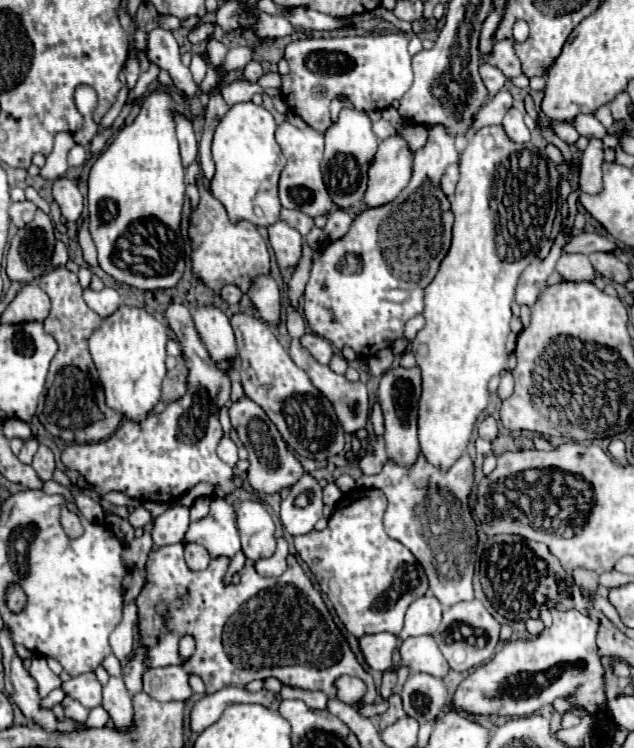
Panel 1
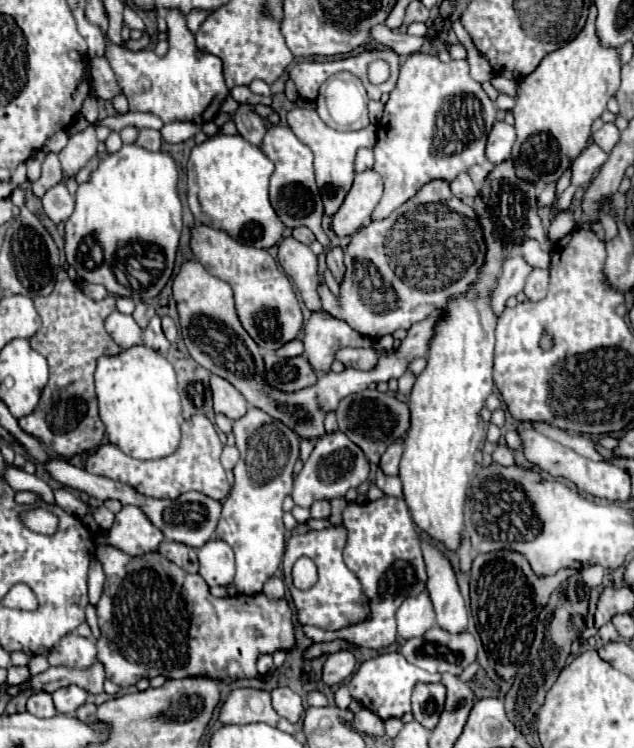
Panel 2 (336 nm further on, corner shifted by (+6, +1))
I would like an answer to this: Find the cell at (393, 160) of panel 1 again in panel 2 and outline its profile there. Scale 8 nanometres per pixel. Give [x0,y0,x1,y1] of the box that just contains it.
[333,169,383,237]

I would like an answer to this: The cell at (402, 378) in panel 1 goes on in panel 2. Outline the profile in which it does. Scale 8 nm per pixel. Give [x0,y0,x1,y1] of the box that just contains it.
[381,439,403,475]

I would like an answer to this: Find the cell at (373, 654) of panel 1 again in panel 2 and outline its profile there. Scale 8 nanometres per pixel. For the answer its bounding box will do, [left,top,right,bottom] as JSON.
[323,649,357,685]

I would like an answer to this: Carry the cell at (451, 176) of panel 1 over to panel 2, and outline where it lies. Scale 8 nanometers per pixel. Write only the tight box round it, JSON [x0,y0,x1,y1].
[449,173,477,205]

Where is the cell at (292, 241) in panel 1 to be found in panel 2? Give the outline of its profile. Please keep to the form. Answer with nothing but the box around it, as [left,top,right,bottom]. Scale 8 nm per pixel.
[279,237,321,313]

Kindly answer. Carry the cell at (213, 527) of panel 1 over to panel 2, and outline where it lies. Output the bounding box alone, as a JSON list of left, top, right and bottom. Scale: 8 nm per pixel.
[197,539,235,587]

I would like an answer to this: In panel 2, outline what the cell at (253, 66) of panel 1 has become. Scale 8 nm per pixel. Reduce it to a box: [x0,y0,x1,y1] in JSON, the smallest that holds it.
[233,103,265,145]

